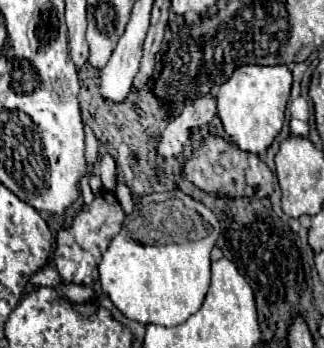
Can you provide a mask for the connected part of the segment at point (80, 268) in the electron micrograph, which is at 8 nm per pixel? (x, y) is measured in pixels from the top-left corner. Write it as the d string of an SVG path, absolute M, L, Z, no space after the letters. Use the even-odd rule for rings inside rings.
M105 190L97 192L91 204L83 204L83 208L79 208L75 212L69 226L63 226L57 232L57 246L55 246L55 254L53 254L53 262L55 262L55 268L57 268L63 284L89 286L99 278L97 266L99 266L101 254L107 250L111 238L115 234L119 234L119 230L123 226L123 218L125 218L125 214L123 214L115 194L105 192Z

